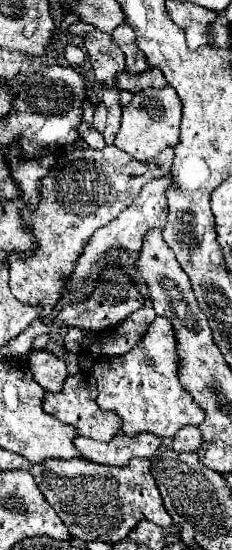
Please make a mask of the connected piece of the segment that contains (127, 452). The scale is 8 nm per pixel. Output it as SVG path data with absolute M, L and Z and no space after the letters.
M137 434L137 436L115 436L111 442L101 444L91 438L79 436L75 440L77 450L81 450L81 456L85 460L107 464L107 466L127 466L131 458L135 456L153 456L155 450L163 444L163 440L155 434Z

